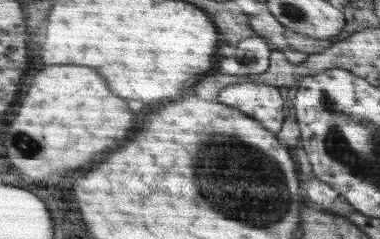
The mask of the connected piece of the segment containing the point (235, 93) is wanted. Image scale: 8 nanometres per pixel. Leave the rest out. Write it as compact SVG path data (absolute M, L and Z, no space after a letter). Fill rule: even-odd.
M241 81L225 87L218 94L216 101L241 110L275 134L280 131L283 100L278 88L272 85L256 81Z

